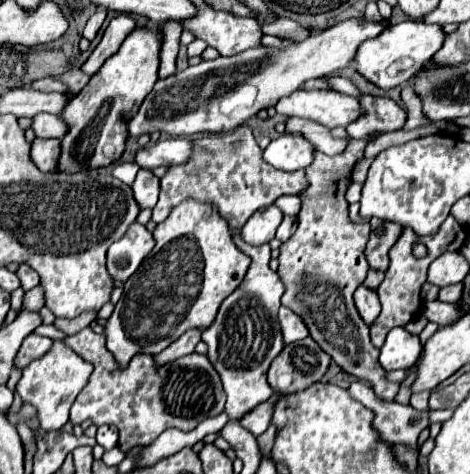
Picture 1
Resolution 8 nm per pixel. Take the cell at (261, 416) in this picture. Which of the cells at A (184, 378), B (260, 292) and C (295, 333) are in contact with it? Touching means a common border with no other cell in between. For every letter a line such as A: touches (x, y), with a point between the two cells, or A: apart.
A: apart
B: touches (253, 408)
C: apart

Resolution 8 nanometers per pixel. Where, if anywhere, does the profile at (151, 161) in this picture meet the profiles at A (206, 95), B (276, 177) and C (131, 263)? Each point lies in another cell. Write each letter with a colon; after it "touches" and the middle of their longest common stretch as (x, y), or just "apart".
A: touches (181, 137)
B: touches (186, 160)
C: apart

